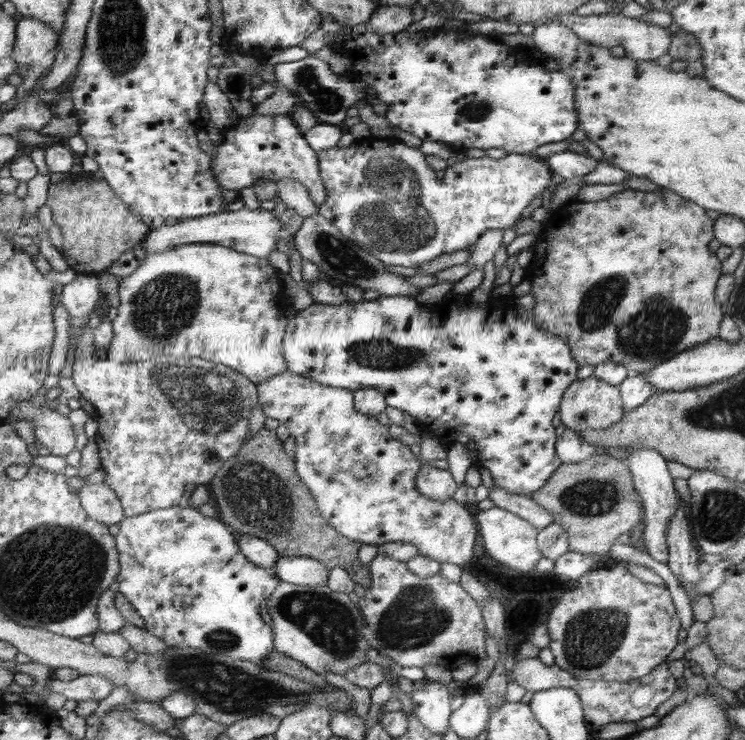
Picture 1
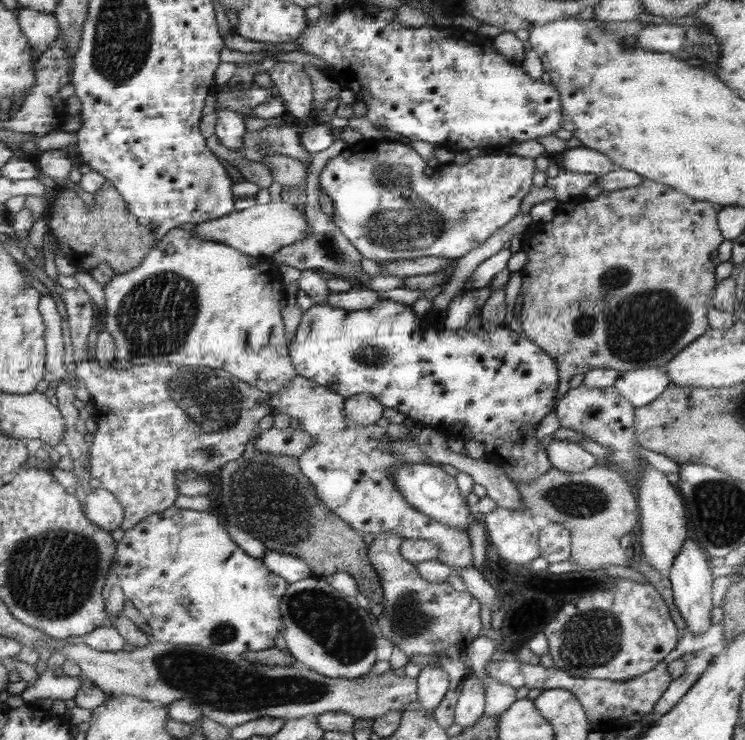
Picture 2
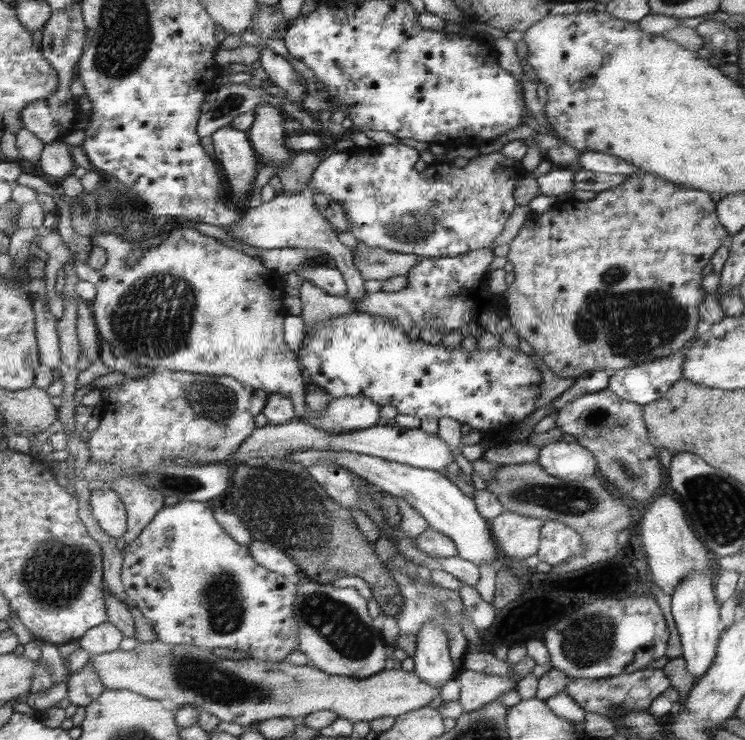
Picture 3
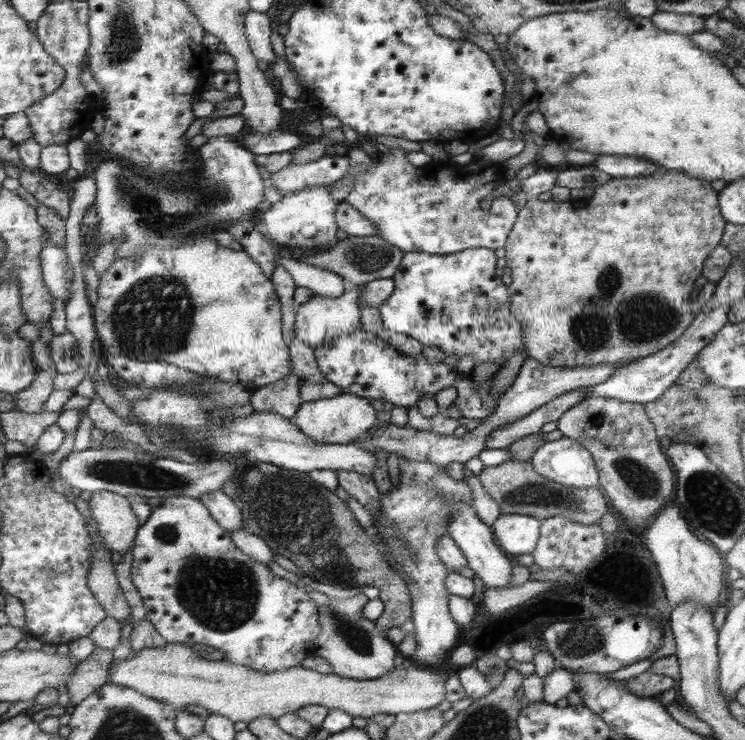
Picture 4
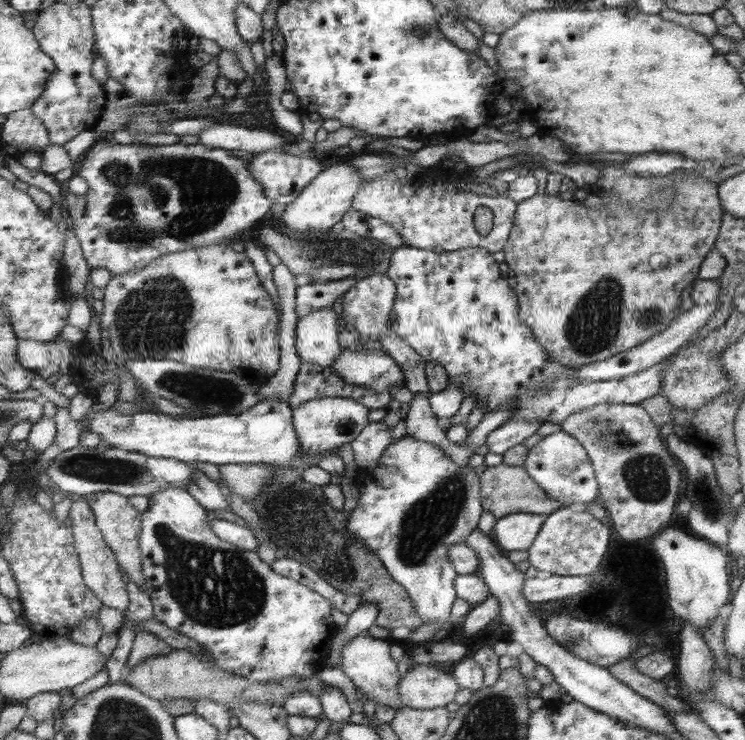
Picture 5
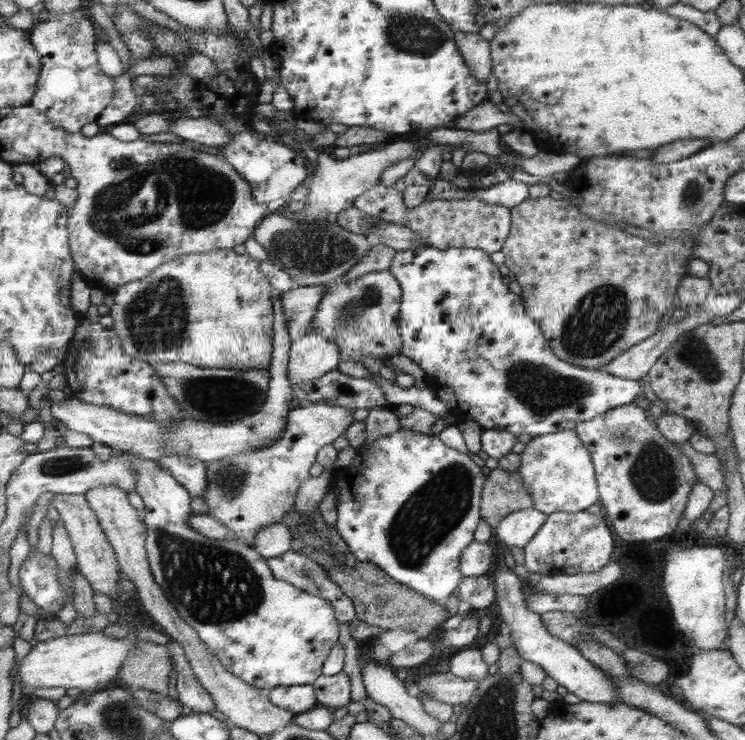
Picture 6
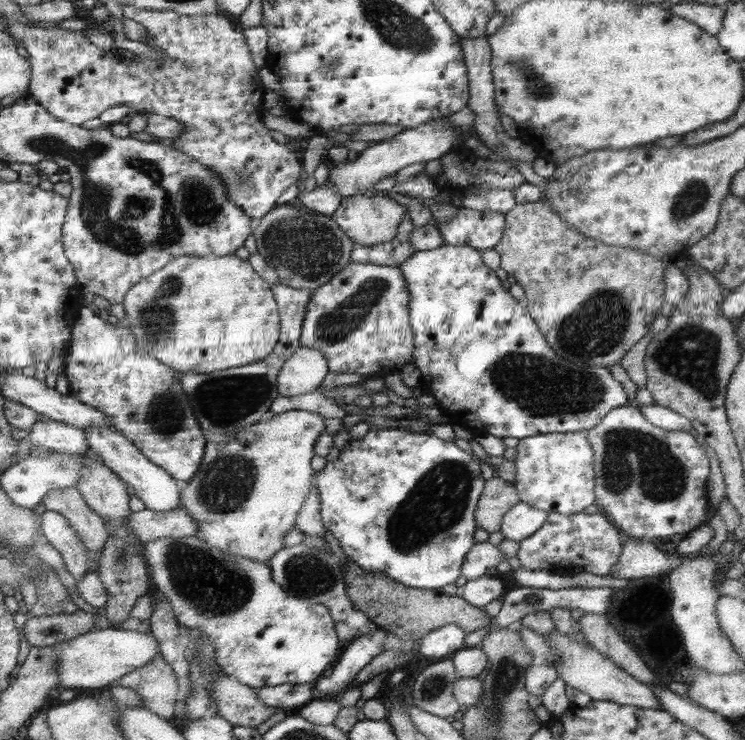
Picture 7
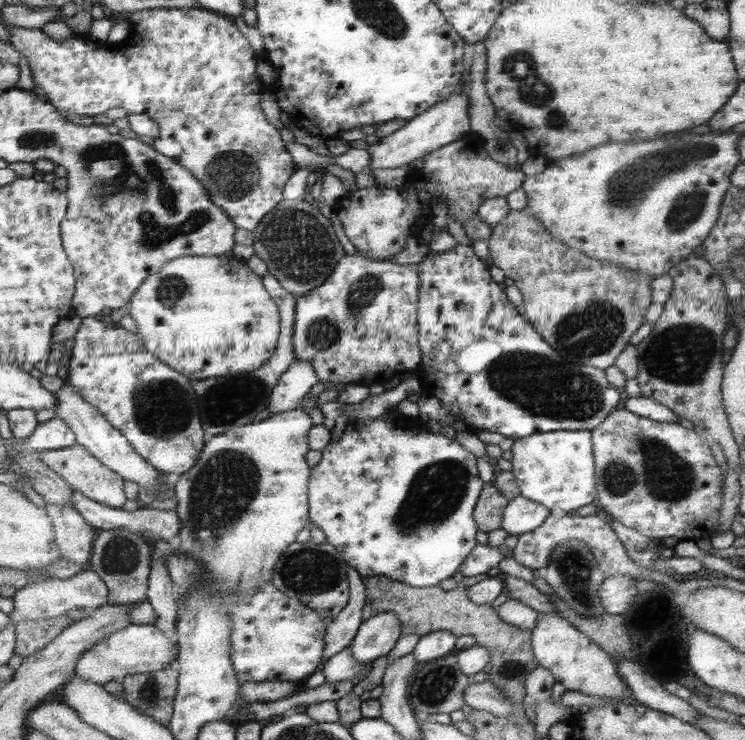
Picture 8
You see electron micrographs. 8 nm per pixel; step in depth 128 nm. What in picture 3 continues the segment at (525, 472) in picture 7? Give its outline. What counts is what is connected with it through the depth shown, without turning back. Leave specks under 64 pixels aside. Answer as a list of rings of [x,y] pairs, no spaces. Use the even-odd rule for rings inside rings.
[[[561,440],[542,446],[535,460],[549,476],[562,481],[589,477],[596,472],[596,457],[577,443]]]

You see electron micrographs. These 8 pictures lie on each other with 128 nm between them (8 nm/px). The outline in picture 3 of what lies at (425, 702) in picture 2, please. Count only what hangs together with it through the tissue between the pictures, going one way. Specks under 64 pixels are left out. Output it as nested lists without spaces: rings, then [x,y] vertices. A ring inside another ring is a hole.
[[[425,622],[420,634],[415,638],[412,671],[421,678],[421,681],[431,684],[432,688],[440,688],[448,680],[456,678],[456,668],[447,651],[445,631],[433,622]]]

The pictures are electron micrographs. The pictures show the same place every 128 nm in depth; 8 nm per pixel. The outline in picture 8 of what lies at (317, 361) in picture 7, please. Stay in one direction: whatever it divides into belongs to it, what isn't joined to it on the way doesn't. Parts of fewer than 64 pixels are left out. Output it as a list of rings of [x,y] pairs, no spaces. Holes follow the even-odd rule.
[[[297,361],[287,367],[287,370],[277,379],[267,402],[267,409],[271,414],[290,411],[297,408],[297,401],[303,398],[313,384],[317,384],[317,375],[311,363]]]

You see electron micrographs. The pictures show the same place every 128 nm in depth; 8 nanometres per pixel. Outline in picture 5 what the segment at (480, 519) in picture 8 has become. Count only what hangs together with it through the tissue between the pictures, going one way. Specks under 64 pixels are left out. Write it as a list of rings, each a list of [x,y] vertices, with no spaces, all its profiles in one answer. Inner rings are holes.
[[[503,462],[497,466],[481,468],[481,501],[484,510],[491,512],[496,520],[519,512],[549,516],[553,511],[562,508],[562,504],[552,500],[548,493],[545,493],[540,485],[528,475],[526,469]]]

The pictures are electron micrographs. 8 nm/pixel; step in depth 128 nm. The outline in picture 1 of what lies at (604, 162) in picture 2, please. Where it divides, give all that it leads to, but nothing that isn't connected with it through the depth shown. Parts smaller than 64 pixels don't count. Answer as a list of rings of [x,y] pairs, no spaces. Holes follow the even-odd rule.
[[[570,151],[557,152],[543,161],[551,169],[551,172],[565,180],[581,177],[591,172],[599,163],[590,156],[585,157]]]

